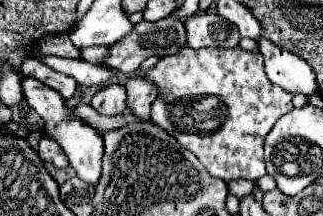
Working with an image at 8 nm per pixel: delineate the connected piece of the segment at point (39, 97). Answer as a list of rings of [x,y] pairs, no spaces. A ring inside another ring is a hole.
[[[22,78],[22,90],[26,102],[38,112],[42,120],[42,132],[62,148],[70,166],[76,170],[76,176],[84,182],[96,184],[102,170],[102,136],[96,130],[90,130],[90,126],[82,118],[78,118],[70,106],[66,106],[66,100],[56,90],[46,88],[46,84],[38,82],[36,78]]]

